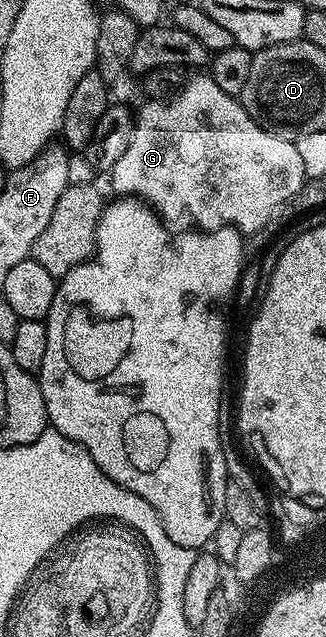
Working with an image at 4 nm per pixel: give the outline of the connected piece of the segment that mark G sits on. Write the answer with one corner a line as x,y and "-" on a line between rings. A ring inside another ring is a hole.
198,72
195,74
198,74
195,78
187,77
181,89
169,100
147,101
145,103
147,106
142,111
137,111
132,140
128,140
128,148
124,151
124,156
120,156
120,160
116,160
113,170
109,171
108,178
110,178
111,184
114,185
115,195
133,196
145,202
147,206
157,211
162,221
167,224
173,224
175,227
178,225
178,228
191,226
202,232
232,226
243,235
255,234
258,230
266,229
268,220
272,220
274,213
278,210
285,211
286,206
293,203
294,198
306,185
308,179
304,172
304,163
301,160
300,152
297,145
289,137
265,130
259,122
252,120
252,116
248,116
248,112
242,107
241,101
235,95
220,92
220,87
210,79
209,73

